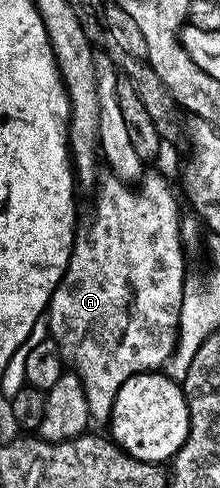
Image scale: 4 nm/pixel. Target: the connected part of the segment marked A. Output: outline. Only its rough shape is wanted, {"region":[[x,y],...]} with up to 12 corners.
{"region":[[109,175],[47,310],[94,422],[177,346],[183,210]]}

